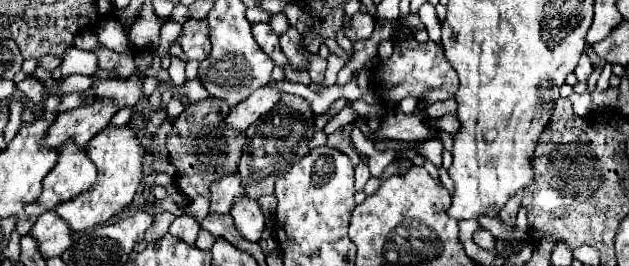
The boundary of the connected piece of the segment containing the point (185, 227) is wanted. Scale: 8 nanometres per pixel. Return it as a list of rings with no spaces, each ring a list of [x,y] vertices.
[[[181,215],[173,221],[173,225],[169,227],[169,233],[189,245],[195,245],[195,239],[197,239],[197,233],[199,233],[199,225],[189,217],[189,215]]]

